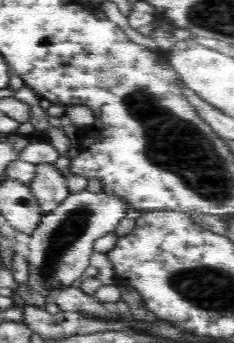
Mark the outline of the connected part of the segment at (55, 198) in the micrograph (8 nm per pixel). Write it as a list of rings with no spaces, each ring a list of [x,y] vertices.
[[[37,163],[35,176],[27,184],[37,197],[42,208],[42,215],[54,211],[70,193],[67,178],[56,168],[54,163]]]

